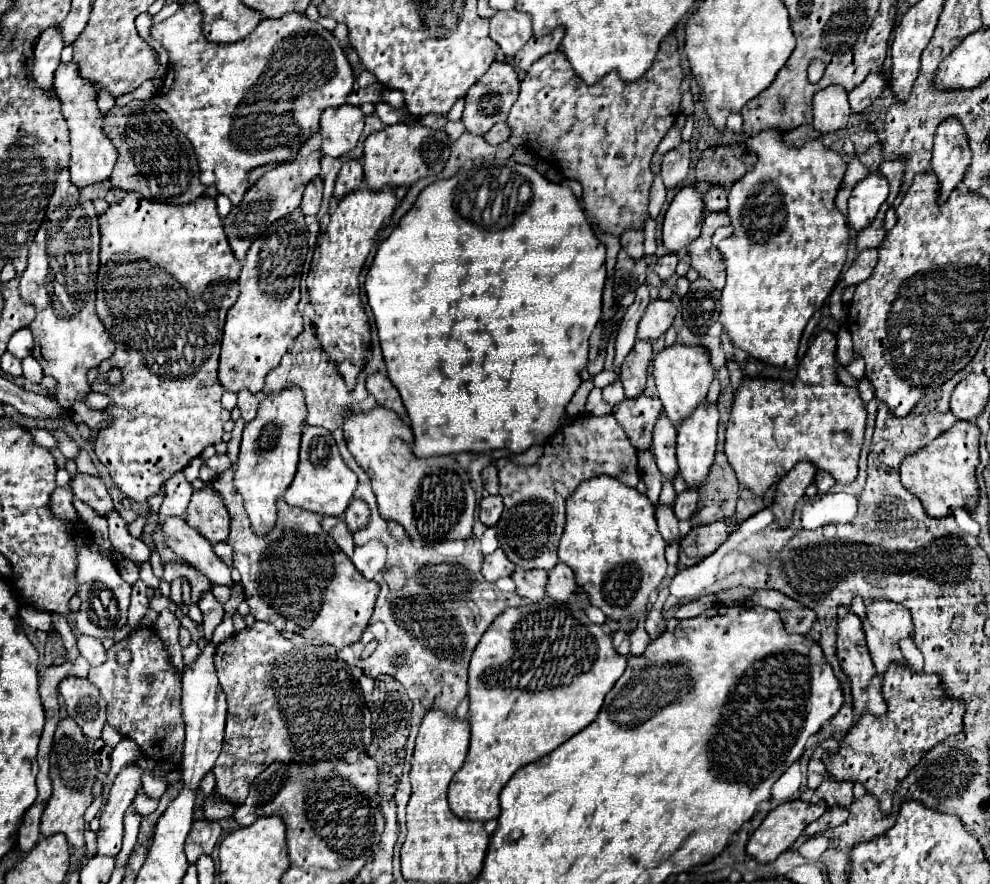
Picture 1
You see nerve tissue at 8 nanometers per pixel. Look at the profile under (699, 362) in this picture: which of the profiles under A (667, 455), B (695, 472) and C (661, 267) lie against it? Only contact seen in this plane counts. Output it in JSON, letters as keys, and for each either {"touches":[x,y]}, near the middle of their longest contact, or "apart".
{"A":{"touches":[668,419]},"B":{"touches":[690,414]},"C":"apart"}

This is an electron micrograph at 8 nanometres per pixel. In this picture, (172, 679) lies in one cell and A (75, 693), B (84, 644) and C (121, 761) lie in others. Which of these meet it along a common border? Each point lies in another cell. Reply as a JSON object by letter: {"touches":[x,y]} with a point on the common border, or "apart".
{"A":{"touches":[100,695]},"B":{"touches":[102,662]},"C":{"touches":[136,744]}}

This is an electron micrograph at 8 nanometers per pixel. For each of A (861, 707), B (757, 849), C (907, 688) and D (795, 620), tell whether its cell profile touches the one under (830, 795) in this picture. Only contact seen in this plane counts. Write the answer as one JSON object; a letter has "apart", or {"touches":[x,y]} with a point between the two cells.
{"A":"apart","B":{"touches":[824,801]},"C":{"touches":[841,781]},"D":"apart"}

